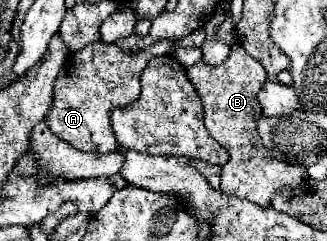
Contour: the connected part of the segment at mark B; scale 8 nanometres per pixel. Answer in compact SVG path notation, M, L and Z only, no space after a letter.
M238 43L232 45L232 51L228 59L224 59L224 63L208 67L208 63L200 59L200 63L194 63L186 69L186 75L204 103L204 119L208 133L218 143L222 143L222 147L230 155L230 161L222 167L222 191L254 201L258 205L268 205L270 197L274 197L286 185L298 187L304 179L308 179L306 167L300 167L298 163L288 163L286 159L276 159L262 145L262 139L256 131L256 123L262 117L258 91L266 81L266 71Z

